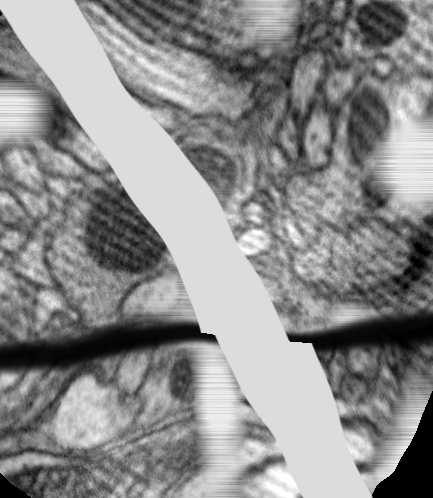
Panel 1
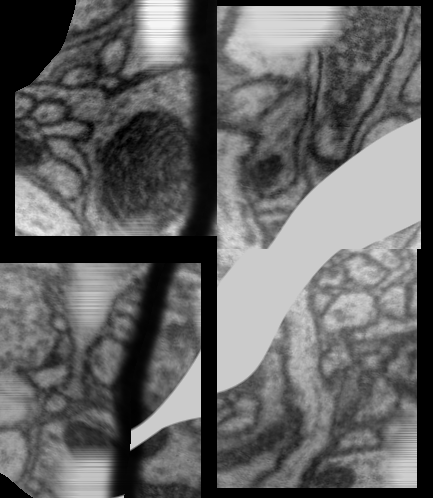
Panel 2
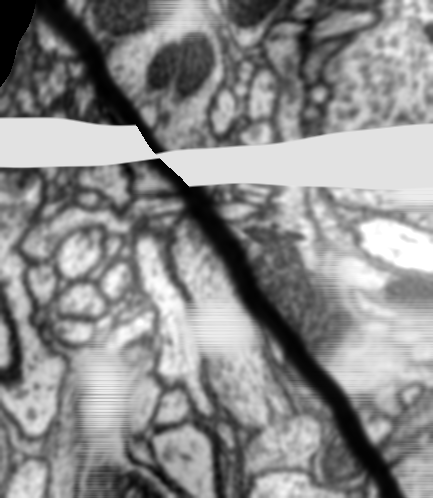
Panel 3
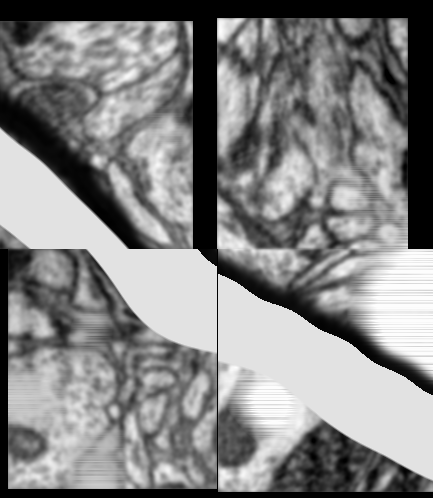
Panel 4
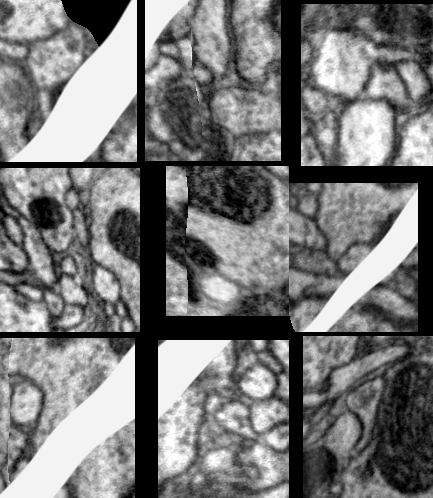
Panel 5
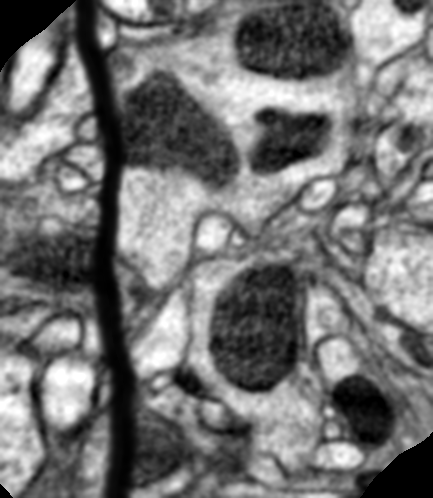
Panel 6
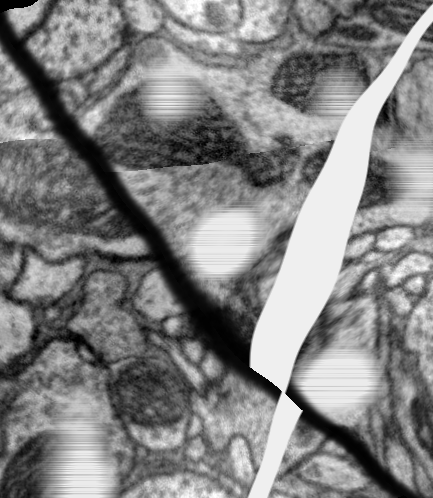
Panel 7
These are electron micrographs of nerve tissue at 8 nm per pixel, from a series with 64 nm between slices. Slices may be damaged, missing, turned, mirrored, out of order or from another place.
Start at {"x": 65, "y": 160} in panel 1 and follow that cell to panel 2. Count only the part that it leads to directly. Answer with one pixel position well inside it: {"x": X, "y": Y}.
{"x": 63, "y": 148}

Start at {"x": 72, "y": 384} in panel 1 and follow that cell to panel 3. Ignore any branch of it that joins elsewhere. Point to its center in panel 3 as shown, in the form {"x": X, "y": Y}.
{"x": 185, "y": 455}

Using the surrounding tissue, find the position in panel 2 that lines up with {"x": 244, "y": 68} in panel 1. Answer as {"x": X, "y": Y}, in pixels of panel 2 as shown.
{"x": 55, "y": 296}

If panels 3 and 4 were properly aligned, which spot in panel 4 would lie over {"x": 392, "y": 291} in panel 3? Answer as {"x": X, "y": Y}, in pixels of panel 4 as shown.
{"x": 22, "y": 252}

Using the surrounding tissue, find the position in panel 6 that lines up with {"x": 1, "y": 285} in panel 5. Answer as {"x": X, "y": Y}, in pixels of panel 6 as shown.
{"x": 432, "y": 230}

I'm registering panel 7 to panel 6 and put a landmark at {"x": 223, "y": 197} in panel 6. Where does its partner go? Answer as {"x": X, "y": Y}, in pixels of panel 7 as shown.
{"x": 264, "y": 193}

